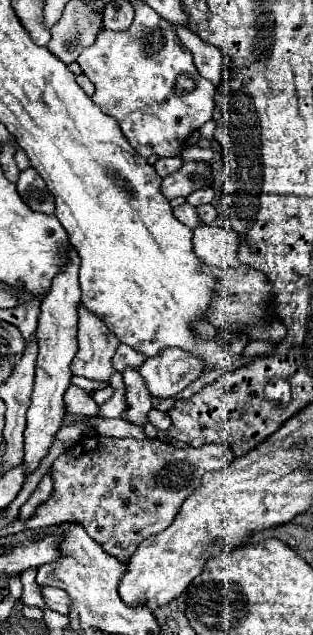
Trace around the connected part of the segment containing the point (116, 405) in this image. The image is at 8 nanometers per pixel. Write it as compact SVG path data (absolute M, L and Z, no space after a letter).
M115 372L115 378L111 378L111 386L115 388L115 394L111 396L111 400L99 406L97 416L101 418L121 418L121 412L125 410L125 384L119 372Z

